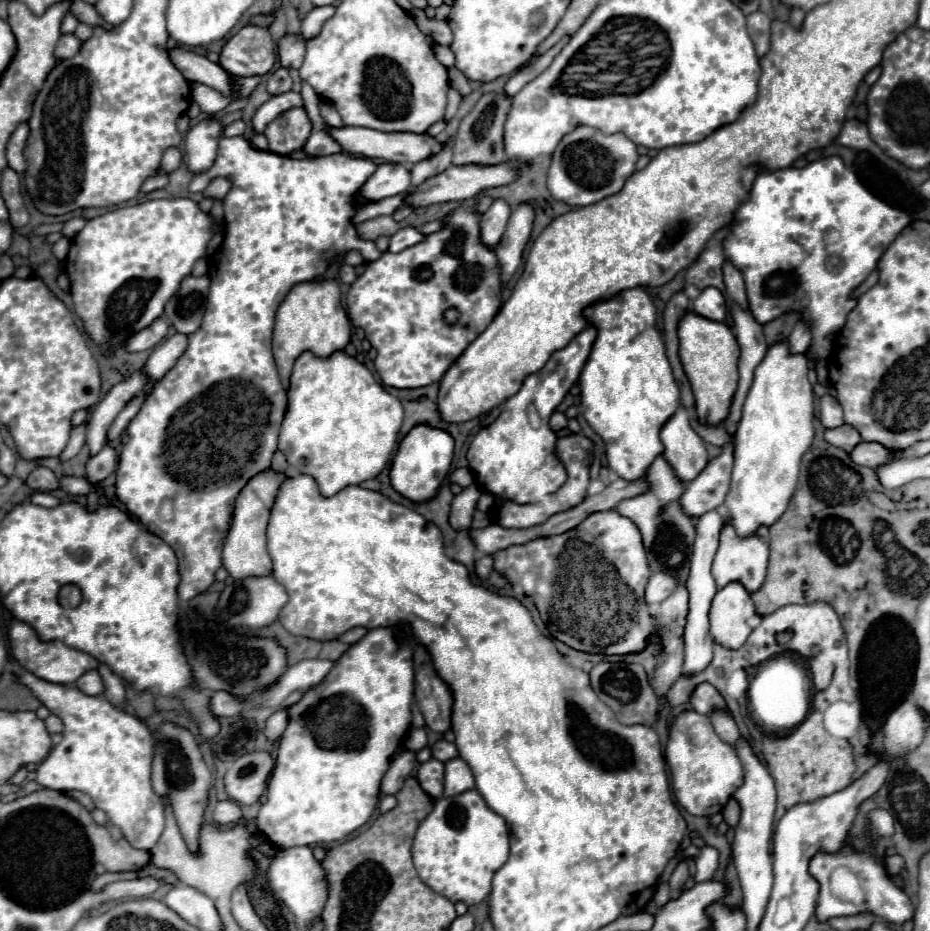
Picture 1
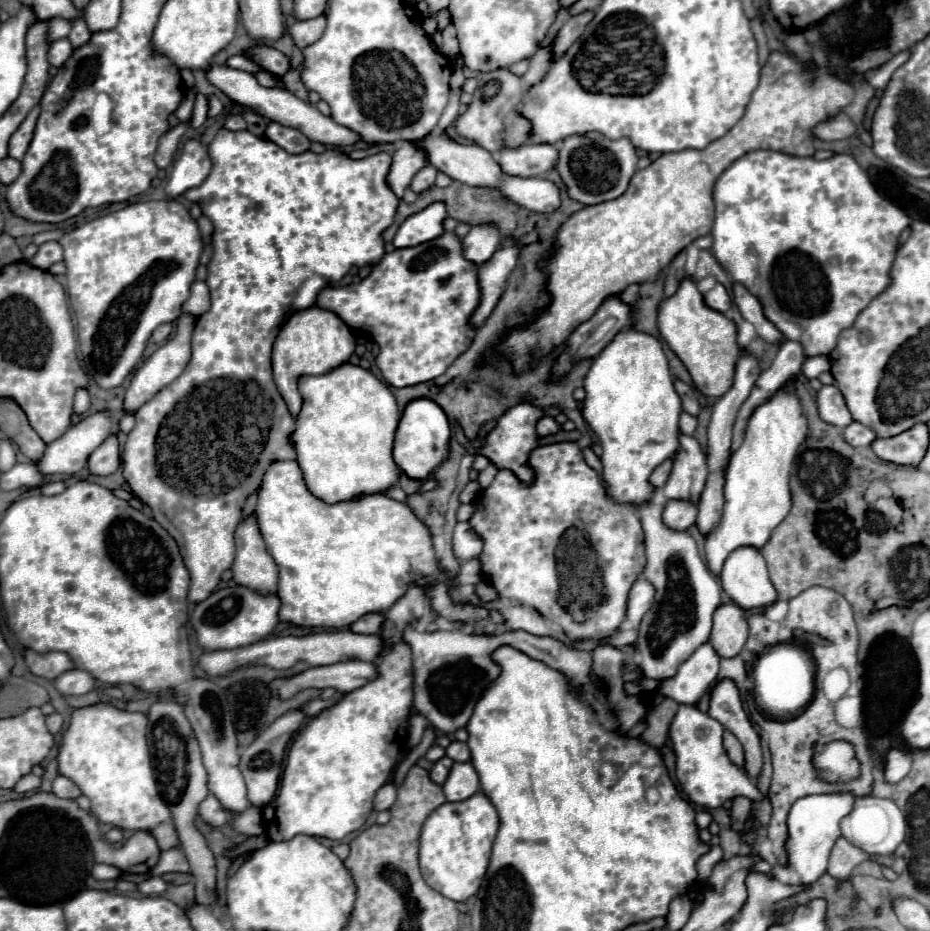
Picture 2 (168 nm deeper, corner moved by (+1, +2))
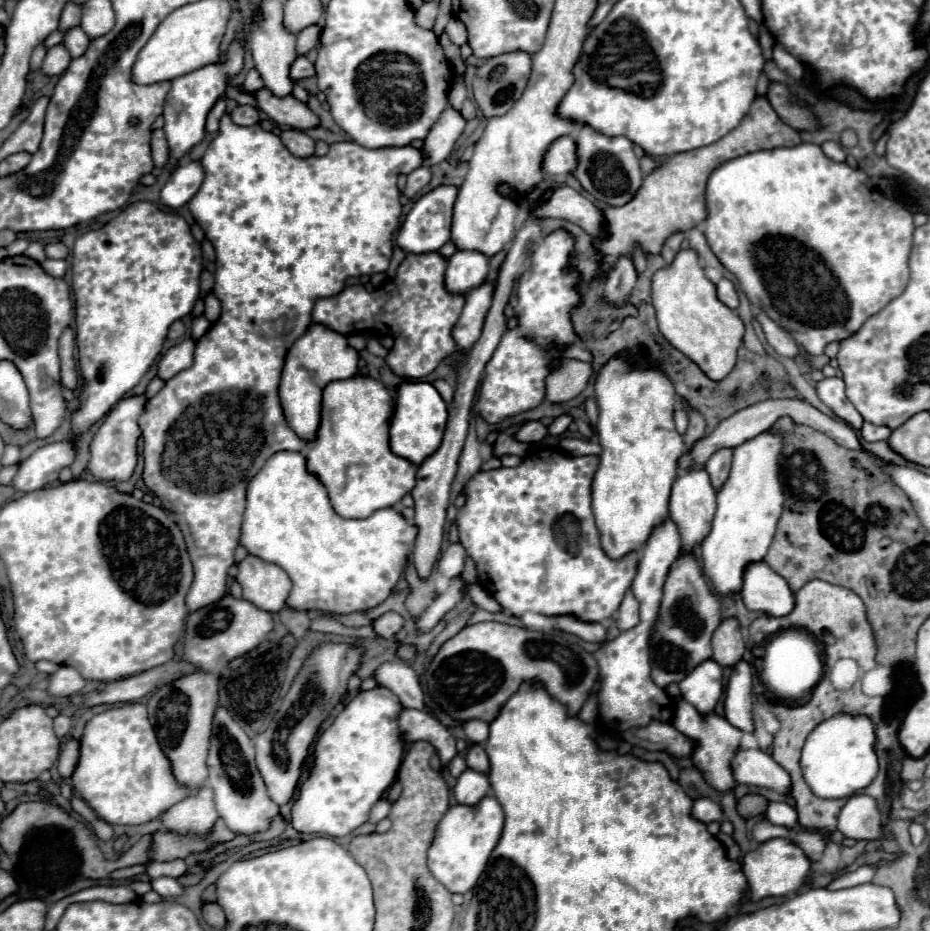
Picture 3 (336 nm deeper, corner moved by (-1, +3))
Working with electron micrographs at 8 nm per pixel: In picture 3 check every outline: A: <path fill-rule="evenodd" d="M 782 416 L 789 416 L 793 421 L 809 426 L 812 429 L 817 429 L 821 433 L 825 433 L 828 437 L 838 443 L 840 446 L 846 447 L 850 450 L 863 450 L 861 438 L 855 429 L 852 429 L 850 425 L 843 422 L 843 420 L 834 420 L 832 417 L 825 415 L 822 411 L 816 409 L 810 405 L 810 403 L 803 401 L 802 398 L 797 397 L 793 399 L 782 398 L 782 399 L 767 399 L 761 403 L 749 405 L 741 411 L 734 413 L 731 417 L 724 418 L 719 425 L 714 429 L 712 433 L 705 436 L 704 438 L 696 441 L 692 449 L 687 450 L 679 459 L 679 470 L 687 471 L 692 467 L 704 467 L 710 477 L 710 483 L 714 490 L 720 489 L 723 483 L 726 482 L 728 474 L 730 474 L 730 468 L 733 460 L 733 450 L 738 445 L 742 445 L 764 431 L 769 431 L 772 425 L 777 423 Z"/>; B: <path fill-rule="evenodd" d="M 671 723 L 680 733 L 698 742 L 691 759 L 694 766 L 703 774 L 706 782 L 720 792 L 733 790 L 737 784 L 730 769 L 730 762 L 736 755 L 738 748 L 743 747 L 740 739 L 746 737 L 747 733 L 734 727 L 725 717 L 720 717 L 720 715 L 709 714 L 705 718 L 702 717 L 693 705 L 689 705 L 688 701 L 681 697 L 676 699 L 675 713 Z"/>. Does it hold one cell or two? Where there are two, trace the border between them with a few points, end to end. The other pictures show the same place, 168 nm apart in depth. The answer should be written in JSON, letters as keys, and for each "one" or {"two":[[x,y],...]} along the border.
{"A":{"two":[[732,450],[727,447],[720,448],[703,465]]},"B":"one"}

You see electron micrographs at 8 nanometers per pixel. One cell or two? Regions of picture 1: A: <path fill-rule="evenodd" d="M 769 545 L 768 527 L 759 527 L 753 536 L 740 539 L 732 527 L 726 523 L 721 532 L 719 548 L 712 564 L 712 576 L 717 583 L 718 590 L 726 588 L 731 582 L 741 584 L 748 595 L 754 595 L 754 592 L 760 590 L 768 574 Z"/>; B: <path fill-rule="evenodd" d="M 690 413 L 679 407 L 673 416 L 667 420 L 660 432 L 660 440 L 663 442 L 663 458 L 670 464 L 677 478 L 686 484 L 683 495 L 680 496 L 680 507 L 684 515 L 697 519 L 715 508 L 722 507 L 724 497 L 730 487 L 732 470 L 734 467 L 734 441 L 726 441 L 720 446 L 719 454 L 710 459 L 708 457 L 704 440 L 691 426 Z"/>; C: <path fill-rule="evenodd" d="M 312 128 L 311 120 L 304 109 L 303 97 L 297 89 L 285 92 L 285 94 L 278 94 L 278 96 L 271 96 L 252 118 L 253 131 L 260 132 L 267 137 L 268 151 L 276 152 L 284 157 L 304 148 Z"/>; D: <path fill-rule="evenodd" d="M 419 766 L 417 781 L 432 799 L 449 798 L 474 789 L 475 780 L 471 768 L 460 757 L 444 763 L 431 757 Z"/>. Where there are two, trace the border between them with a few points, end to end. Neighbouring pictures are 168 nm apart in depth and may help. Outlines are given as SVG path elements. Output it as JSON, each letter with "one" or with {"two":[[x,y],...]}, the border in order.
{"A":"one","B":{"two":[[710,459],[702,470],[686,485]]},"C":{"two":[[303,107],[292,107],[279,113],[264,128],[262,133]]},"D":{"two":[[444,762],[443,779],[442,796]]}}

